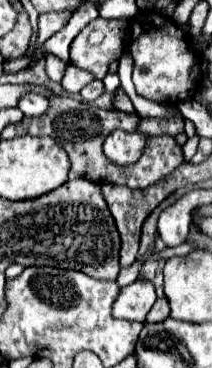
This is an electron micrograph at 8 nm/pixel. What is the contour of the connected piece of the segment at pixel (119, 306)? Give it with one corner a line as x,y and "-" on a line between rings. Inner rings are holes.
135,280
133,284
121,288
121,294
113,304
113,316
131,322
145,322
145,316
155,300
157,296
153,284
147,280

